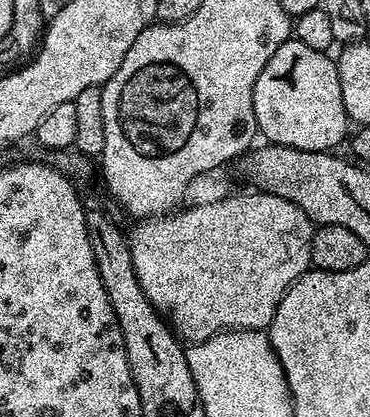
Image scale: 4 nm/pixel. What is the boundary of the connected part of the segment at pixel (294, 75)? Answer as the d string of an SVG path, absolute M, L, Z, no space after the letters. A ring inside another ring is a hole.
M296 40L276 47L276 55L264 63L252 95L259 134L271 145L325 153L337 150L346 137L348 118L340 95L340 75L329 52L312 51Z

